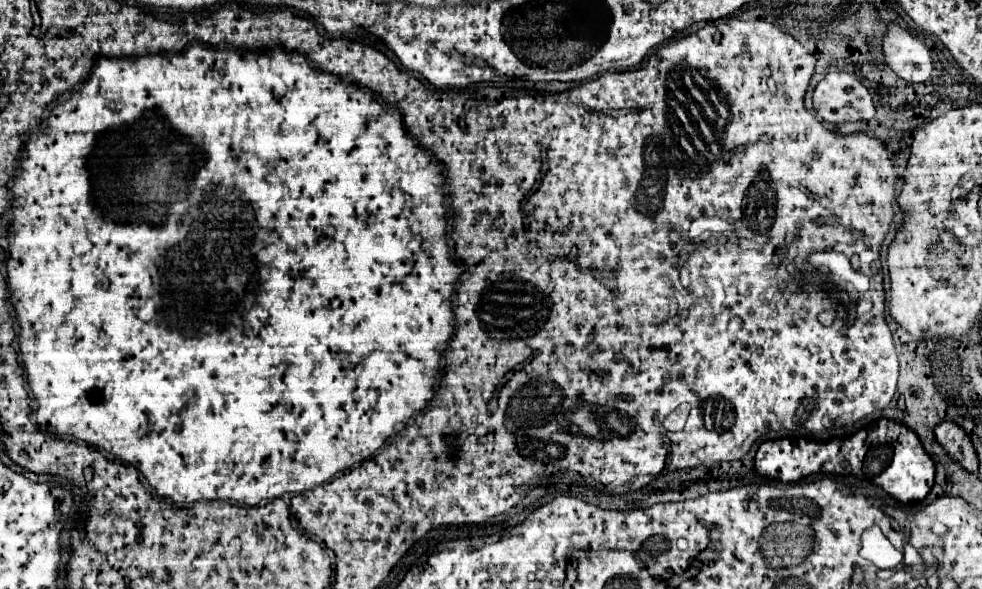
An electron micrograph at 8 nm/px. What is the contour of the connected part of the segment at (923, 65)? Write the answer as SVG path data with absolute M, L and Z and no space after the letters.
M896 24L888 26L882 42L886 64L908 82L924 82L932 72L930 48Z

